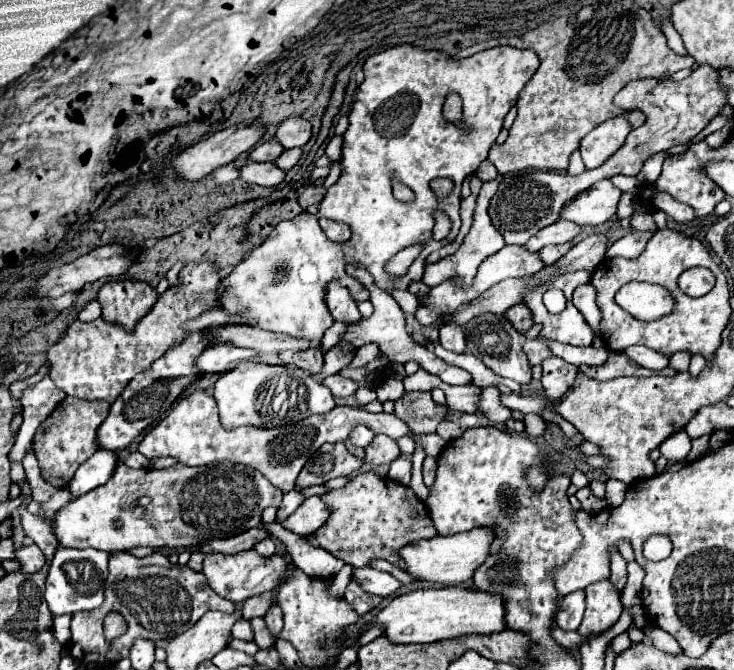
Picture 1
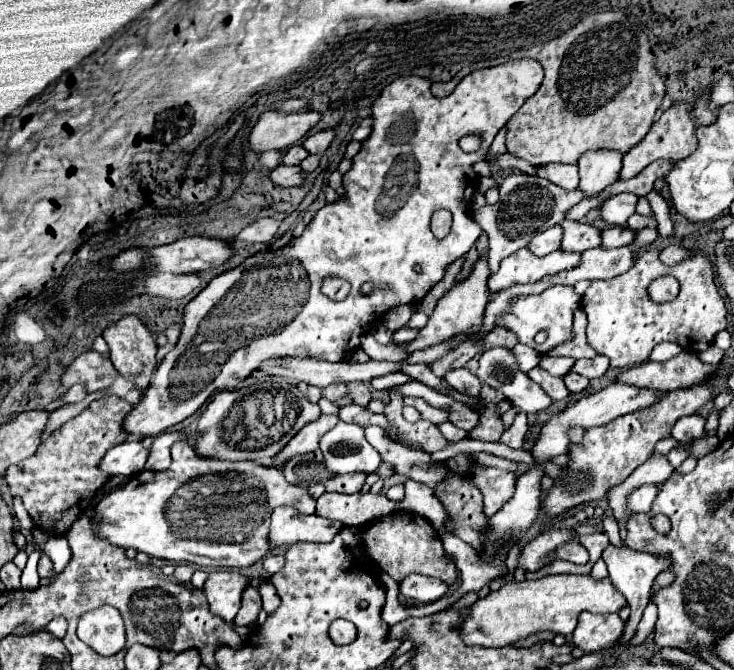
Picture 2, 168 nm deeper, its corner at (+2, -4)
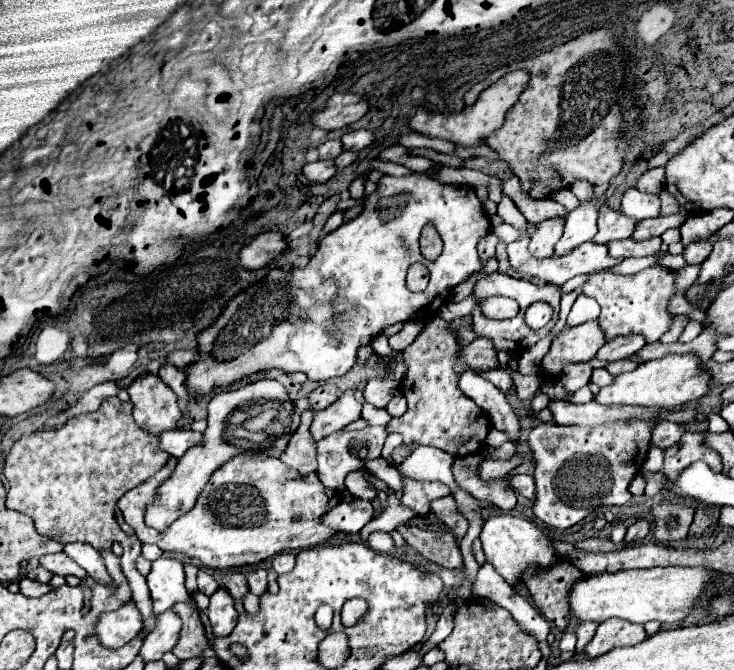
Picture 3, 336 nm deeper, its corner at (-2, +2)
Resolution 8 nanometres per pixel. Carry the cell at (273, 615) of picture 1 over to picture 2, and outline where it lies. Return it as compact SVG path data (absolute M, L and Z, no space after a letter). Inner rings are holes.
M271 580L261 582L261 586L259 586L257 590L259 590L261 598L263 598L263 608L265 608L267 612L273 612L273 610L279 606L279 596L277 596L277 590L275 590L275 586L271 584Z

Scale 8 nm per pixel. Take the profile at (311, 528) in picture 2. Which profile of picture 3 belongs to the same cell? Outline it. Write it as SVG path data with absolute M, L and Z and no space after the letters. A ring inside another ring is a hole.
M353 500L353 502L341 502L327 516L323 516L323 524L329 528L335 528L337 532L343 532L347 536L357 534L373 516L373 506L367 500Z

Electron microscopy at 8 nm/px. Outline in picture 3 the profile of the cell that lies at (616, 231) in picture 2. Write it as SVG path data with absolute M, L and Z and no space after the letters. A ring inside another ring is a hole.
M675 214L675 216L657 216L651 220L641 220L639 228L631 234L633 240L647 240L653 236L661 236L667 228L679 228L685 222L685 214Z

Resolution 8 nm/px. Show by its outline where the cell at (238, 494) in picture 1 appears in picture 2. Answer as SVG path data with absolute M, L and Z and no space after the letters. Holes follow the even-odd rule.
M175 442L171 446L171 458L171 468L163 472L145 470L137 476L131 476L125 490L103 496L103 500L93 508L93 526L99 536L107 538L115 546L135 548L153 558L169 562L239 570L253 566L273 550L269 542L269 524L275 508L293 506L303 514L315 514L315 498L311 498L305 488L289 484L281 470L255 462L203 460L191 450L187 442Z

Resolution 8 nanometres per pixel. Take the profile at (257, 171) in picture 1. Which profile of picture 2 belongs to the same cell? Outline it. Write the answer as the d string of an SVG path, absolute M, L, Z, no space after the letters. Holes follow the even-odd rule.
M279 166L271 172L271 180L279 186L301 186L305 182L305 174L301 166Z

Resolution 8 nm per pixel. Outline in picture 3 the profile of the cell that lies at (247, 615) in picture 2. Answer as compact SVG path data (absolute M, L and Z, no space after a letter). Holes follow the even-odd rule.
M233 572L233 574L227 574L225 576L225 586L227 586L227 590L231 592L231 596L235 598L235 600L245 600L245 596L249 594L249 588L247 588L247 578L241 574L241 572Z

